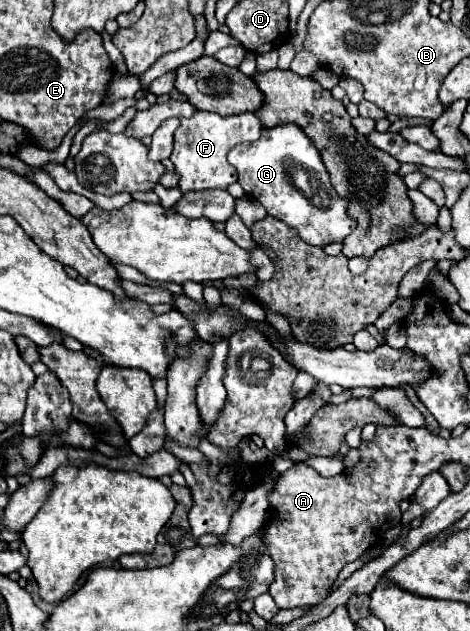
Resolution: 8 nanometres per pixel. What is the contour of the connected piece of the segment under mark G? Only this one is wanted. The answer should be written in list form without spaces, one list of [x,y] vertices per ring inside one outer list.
[[[297,125],[261,129],[261,137],[255,143],[236,145],[227,159],[239,171],[239,183],[245,193],[253,195],[271,217],[295,229],[305,243],[325,247],[343,241],[353,231],[355,221],[345,213],[347,199],[339,199],[331,189],[317,149]]]

